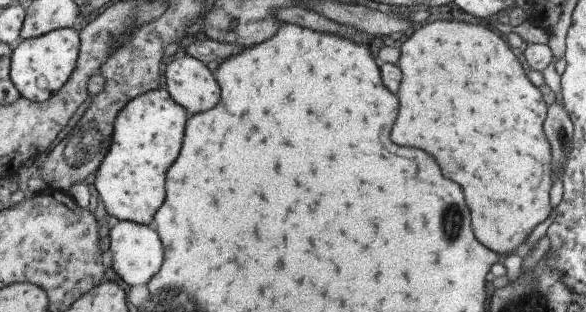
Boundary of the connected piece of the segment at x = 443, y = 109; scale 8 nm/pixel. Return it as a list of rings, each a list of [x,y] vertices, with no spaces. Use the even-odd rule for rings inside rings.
[[[434,16],[426,21],[426,24],[414,30],[399,47],[399,68],[401,68],[401,84],[397,90],[397,98],[399,98],[399,110],[397,110],[397,120],[391,128],[391,142],[399,144],[399,146],[413,146],[423,150],[425,154],[429,154],[441,174],[445,174],[445,178],[457,182],[463,190],[465,196],[465,204],[471,212],[471,230],[473,236],[489,250],[495,251],[502,258],[513,254],[513,251],[522,242],[525,242],[529,232],[547,218],[549,214],[549,188],[551,188],[551,178],[549,178],[549,144],[543,138],[541,132],[541,122],[545,118],[545,104],[541,100],[541,92],[527,80],[519,60],[515,58],[518,54],[510,48],[503,40],[485,26],[481,24],[471,24],[465,21],[455,20],[437,20]]]

